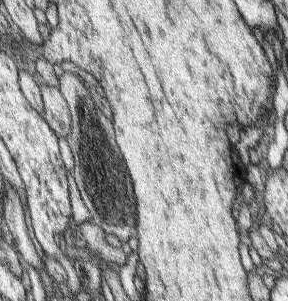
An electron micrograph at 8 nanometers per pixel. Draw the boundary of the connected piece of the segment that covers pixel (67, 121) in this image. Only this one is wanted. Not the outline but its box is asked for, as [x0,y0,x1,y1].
[41,84,73,140]

